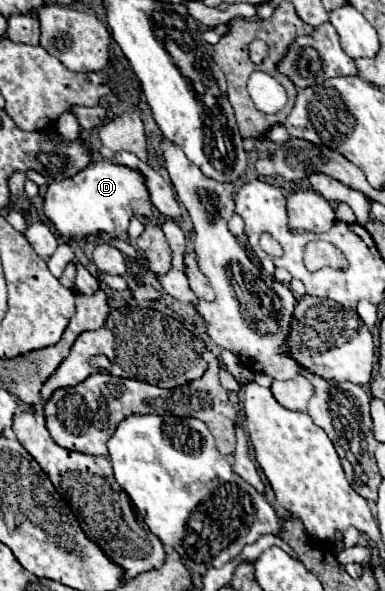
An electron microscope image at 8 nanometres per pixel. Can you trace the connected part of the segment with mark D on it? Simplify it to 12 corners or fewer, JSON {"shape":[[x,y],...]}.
{"shape":[[95,161],[51,183],[43,213],[65,241],[153,217],[145,179]]}

